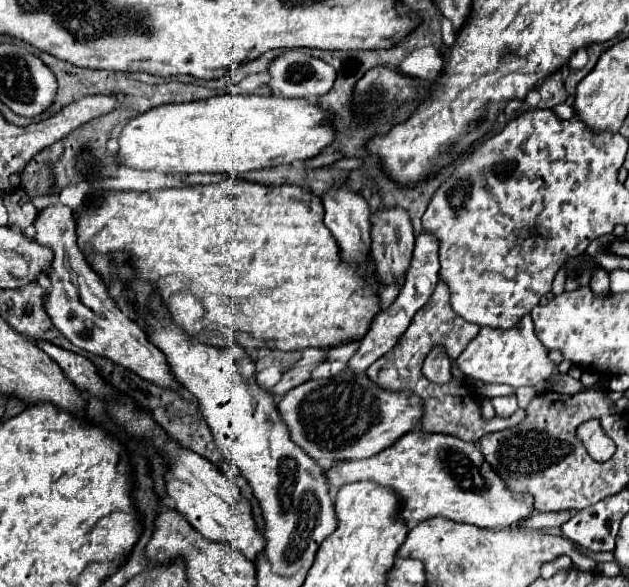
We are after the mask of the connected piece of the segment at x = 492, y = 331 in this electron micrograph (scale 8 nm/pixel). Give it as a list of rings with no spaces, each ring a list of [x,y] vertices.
[[[524,316],[514,328],[480,328],[476,338],[464,348],[456,360],[458,370],[468,380],[482,380],[486,384],[510,384],[512,388],[520,386],[538,386],[552,376],[554,362],[548,358],[548,350],[540,344],[534,334],[534,324],[530,316]]]

